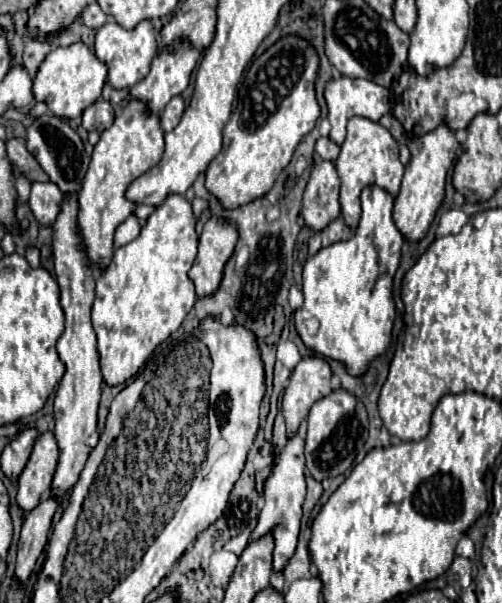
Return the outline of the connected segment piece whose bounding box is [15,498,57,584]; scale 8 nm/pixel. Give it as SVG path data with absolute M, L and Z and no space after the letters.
M45 498L35 510L27 514L23 522L23 530L19 538L19 554L15 564L15 576L19 584L25 584L29 580L29 574L47 544L47 534L55 510L57 510L57 502L53 502L53 498Z

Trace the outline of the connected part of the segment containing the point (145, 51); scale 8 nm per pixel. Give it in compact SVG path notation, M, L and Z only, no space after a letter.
M143 20L133 30L125 30L117 22L107 22L103 28L97 30L95 36L95 56L107 64L109 76L107 82L111 88L131 88L141 82L149 74L149 66L157 56L159 46L155 40L155 30L149 20Z

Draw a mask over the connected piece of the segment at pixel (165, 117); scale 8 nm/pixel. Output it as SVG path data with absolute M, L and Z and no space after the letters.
M181 96L171 98L171 102L169 102L169 104L165 106L165 110L161 112L161 128L163 128L165 132L173 130L173 128L177 126L177 122L181 120L183 110L185 110L185 102L183 102L183 98L181 98Z

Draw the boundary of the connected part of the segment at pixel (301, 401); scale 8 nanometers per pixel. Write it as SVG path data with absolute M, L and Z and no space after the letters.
M303 358L291 374L291 384L283 394L281 412L287 424L287 436L295 436L311 406L331 394L331 368L323 358Z

